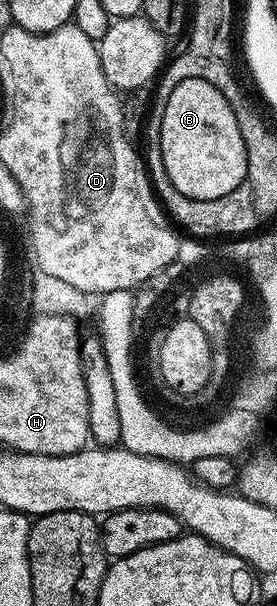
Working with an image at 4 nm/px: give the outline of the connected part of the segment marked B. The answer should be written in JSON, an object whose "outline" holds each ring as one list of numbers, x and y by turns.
{"outline":[[189,78,176,84,176,88,172,88,172,96,168,96,168,105,164,108,164,120,156,131,160,134,160,152,164,156,168,180,176,184,178,195,194,197,196,200,213,200,227,196,228,192,247,181,244,136,240,136,240,128,228,100,212,84,208,84,208,80]]}

